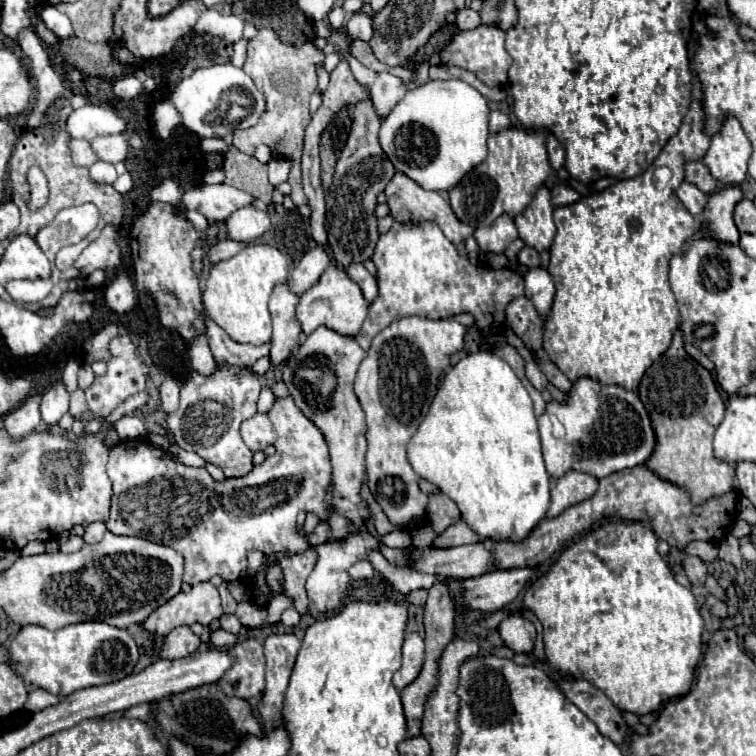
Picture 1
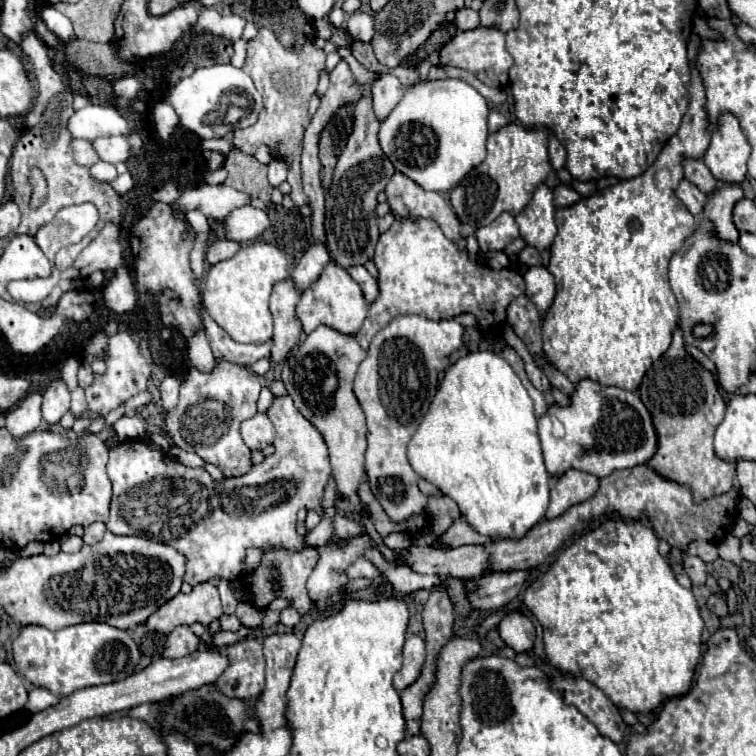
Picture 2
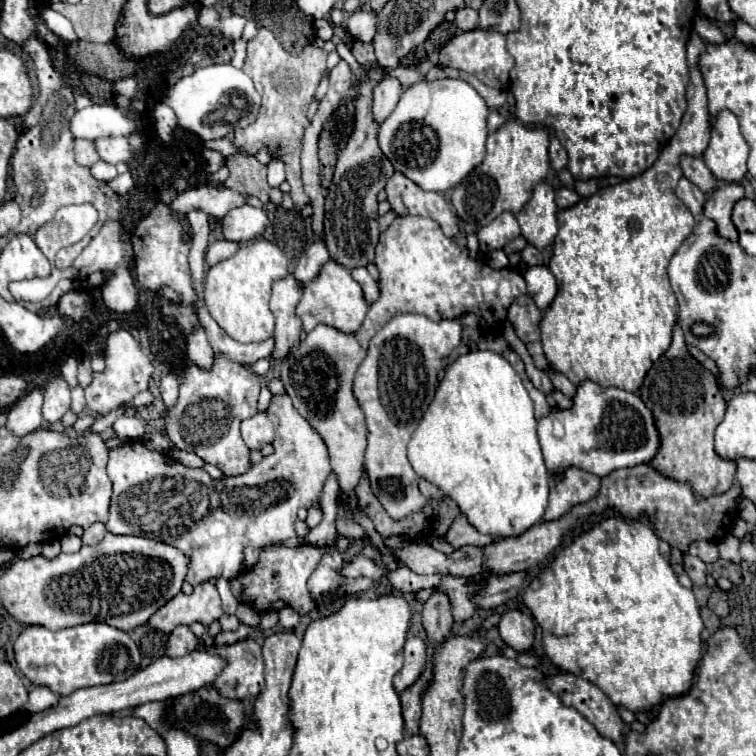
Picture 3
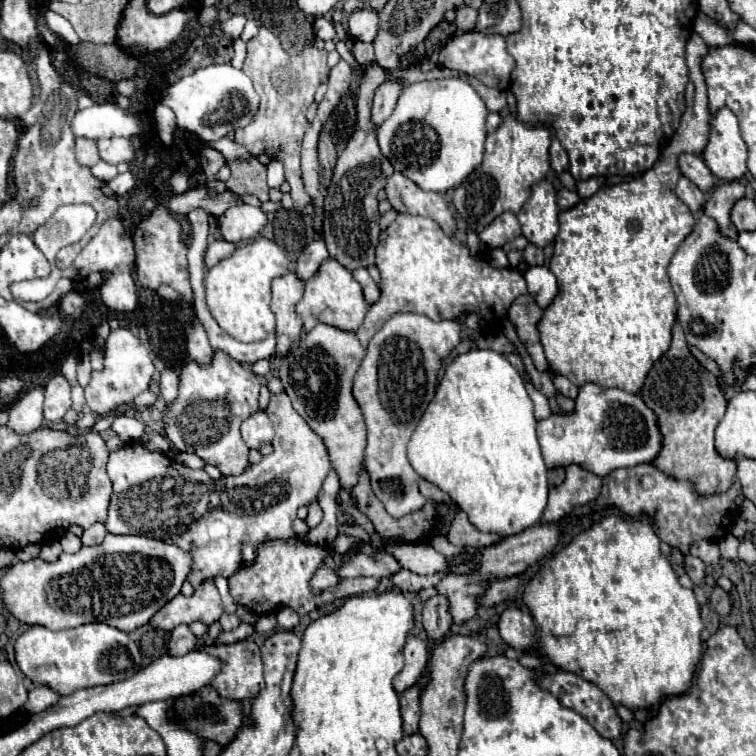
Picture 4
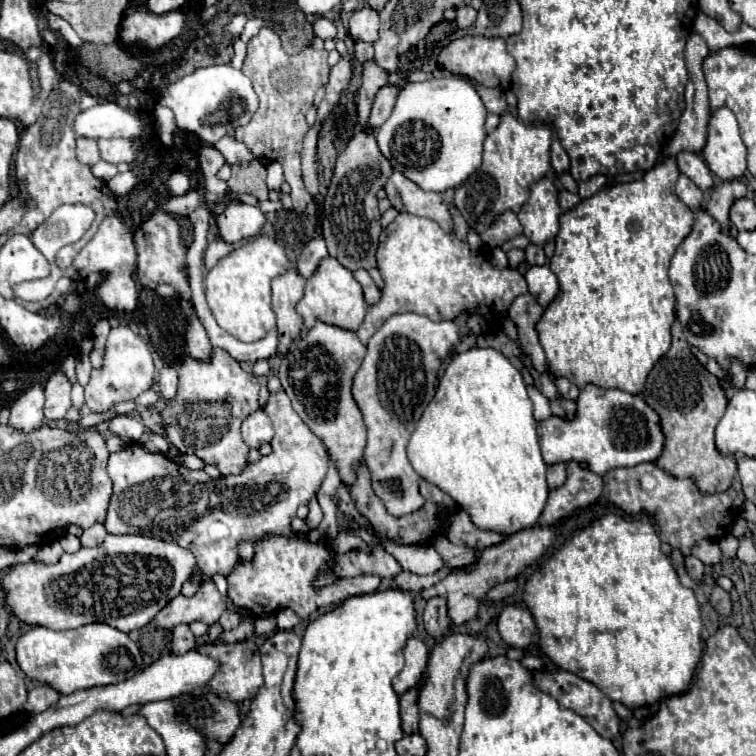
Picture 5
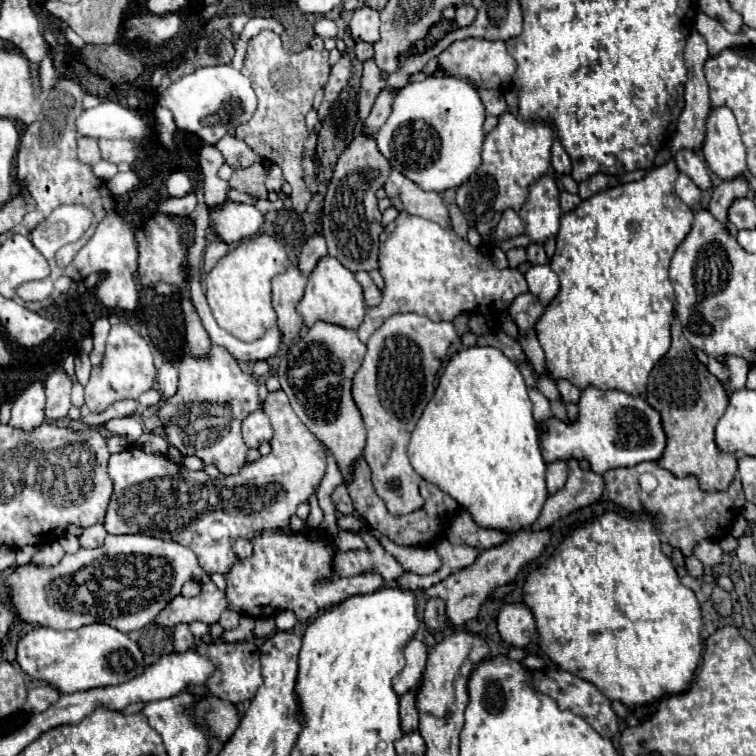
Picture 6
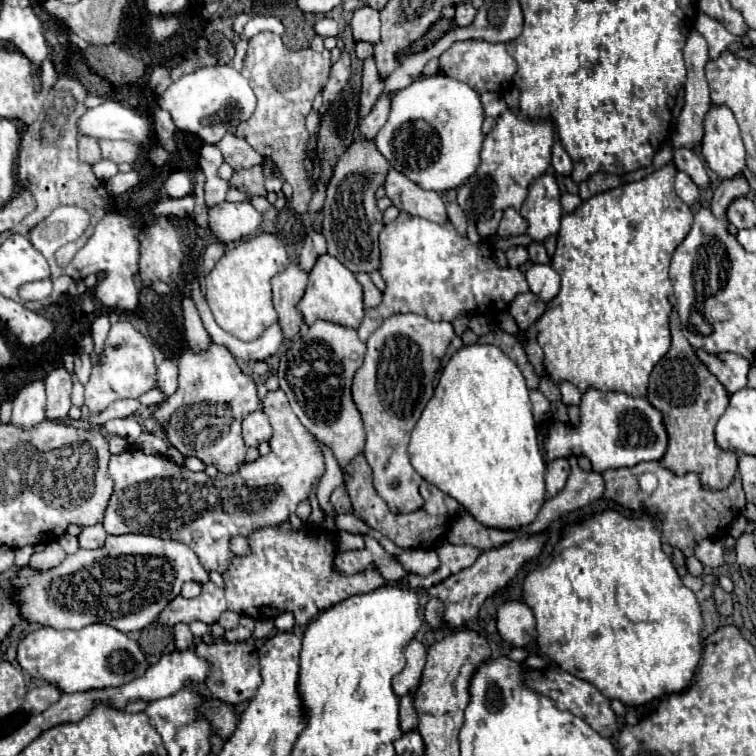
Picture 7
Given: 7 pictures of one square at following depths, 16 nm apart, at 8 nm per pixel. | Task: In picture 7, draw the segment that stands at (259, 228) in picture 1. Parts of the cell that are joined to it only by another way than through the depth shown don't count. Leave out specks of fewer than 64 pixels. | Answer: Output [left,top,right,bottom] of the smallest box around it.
[208,202,260,244]

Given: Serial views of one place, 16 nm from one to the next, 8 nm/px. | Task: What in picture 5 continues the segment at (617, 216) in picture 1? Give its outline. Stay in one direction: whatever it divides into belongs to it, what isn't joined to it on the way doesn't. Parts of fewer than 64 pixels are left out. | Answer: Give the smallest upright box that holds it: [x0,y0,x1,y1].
[536,32,710,394]

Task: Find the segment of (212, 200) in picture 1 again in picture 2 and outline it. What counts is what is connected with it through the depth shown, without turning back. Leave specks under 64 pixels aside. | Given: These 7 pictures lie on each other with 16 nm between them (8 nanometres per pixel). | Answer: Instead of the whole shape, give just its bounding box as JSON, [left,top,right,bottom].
[172,184,250,220]

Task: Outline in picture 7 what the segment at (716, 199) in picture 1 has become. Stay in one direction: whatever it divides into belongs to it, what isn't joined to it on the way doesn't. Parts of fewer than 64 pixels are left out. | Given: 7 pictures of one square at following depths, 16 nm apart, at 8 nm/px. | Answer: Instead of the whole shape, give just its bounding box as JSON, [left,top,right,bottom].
[710,174,750,218]

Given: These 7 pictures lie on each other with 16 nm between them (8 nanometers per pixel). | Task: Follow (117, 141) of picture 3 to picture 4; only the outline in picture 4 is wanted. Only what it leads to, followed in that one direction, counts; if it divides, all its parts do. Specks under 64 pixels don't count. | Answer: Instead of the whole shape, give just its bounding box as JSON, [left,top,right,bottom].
[96,138,134,164]

